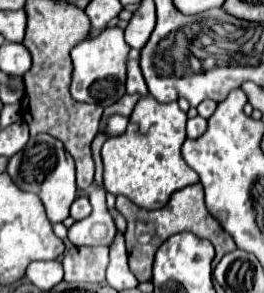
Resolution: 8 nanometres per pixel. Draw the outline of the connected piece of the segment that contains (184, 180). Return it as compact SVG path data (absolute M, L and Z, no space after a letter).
M146 96L140 98L134 112L130 114L130 122L124 134L106 140L104 148L102 148L102 160L104 160L104 188L114 194L114 196L126 196L130 198L136 206L146 208L146 210L160 210L164 208L164 204L168 204L170 196L174 192L178 192L180 188L186 188L190 184L200 182L200 176L196 172L192 172L192 168L184 162L180 148L182 142L186 140L186 112L180 110L178 102L168 102L168 104L160 104L156 98Z

